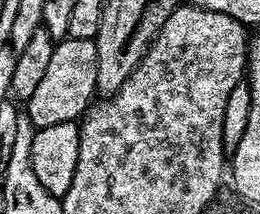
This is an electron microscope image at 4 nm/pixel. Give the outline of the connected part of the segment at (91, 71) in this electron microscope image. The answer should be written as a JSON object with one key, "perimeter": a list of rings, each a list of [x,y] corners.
{"perimeter":[[[65,38],[55,45],[53,54],[48,59],[49,65],[45,72],[40,72],[36,86],[31,87],[27,93],[26,114],[32,119],[35,129],[46,126],[58,126],[58,122],[79,121],[88,111],[97,95],[96,79],[98,78],[98,50],[95,39],[69,39]]]}

